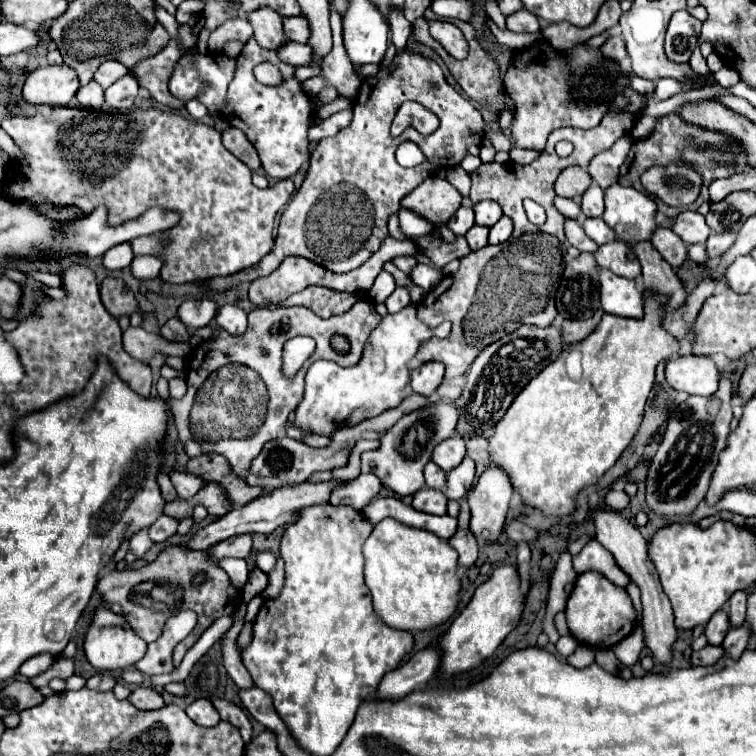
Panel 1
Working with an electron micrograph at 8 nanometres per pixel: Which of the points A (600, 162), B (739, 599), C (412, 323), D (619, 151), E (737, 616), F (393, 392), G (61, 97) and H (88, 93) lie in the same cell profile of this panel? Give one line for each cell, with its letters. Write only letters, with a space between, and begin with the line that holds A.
A D
B E
C F
G
H

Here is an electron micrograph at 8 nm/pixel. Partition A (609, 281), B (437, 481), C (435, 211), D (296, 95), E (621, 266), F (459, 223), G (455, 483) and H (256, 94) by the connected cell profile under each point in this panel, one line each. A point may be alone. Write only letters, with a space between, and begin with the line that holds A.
A
B
C
D H
E
F
G

